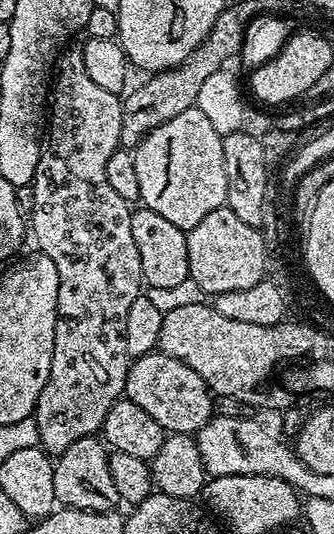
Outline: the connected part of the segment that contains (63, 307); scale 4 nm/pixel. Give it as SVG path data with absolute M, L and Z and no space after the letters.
M69 45L58 55L55 64L55 74L51 79L51 102L47 107L47 134L43 139L39 165L35 169L35 177L31 184L33 191L33 219L31 215L31 235L37 238L40 254L51 257L55 261L55 270L59 272L59 301L57 302L57 324L55 325L55 349L51 357L51 373L47 377L47 385L43 385L43 393L39 393L39 401L31 416L37 422L40 446L49 453L60 453L67 449L67 445L79 441L79 437L97 435L101 430L103 421L107 417L107 409L115 405L117 399L125 394L125 378L129 372L131 357L127 353L127 312L131 309L131 304L135 302L135 297L143 294L143 280L141 278L141 266L139 265L139 249L135 249L135 236L131 234L131 217L133 211L131 204L107 182L105 172L105 162L121 147L121 126L123 125L123 113L121 112L122 100L115 93L107 93L107 89L102 89L89 74L83 53L80 46Z

